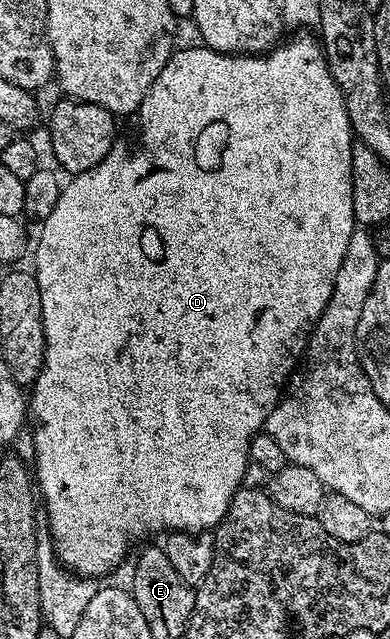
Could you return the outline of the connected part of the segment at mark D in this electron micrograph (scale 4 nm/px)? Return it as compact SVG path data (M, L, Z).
M294 39L291 43L283 42L275 46L269 53L261 55L225 55L213 51L211 47L197 45L175 50L169 61L160 69L156 81L148 89L144 101L140 101L137 111L129 120L130 128L126 135L119 134L114 140L114 147L92 169L82 171L73 176L63 186L60 201L56 201L56 209L41 220L42 232L38 235L38 248L34 251L32 270L40 285L40 305L42 306L42 324L46 338L44 365L40 377L32 385L28 395L28 419L34 422L34 467L38 470L36 487L42 490L42 499L46 502L44 519L48 524L50 538L54 541L54 551L62 566L75 575L83 577L99 577L114 571L122 563L122 558L130 551L130 543L150 535L153 531L173 533L188 531L191 533L210 533L218 526L218 522L228 513L228 505L232 497L242 486L242 478L246 472L246 464L250 462L250 442L265 428L266 418L282 398L291 375L294 374L310 339L312 328L318 324L318 319L324 313L328 297L332 297L332 285L336 281L336 273L340 273L340 261L344 261L344 252L348 249L348 237L356 230L354 210L352 209L352 149L356 142L354 132L350 130L348 109L344 105L344 97L332 77L326 64L326 56L319 44L310 39Z

